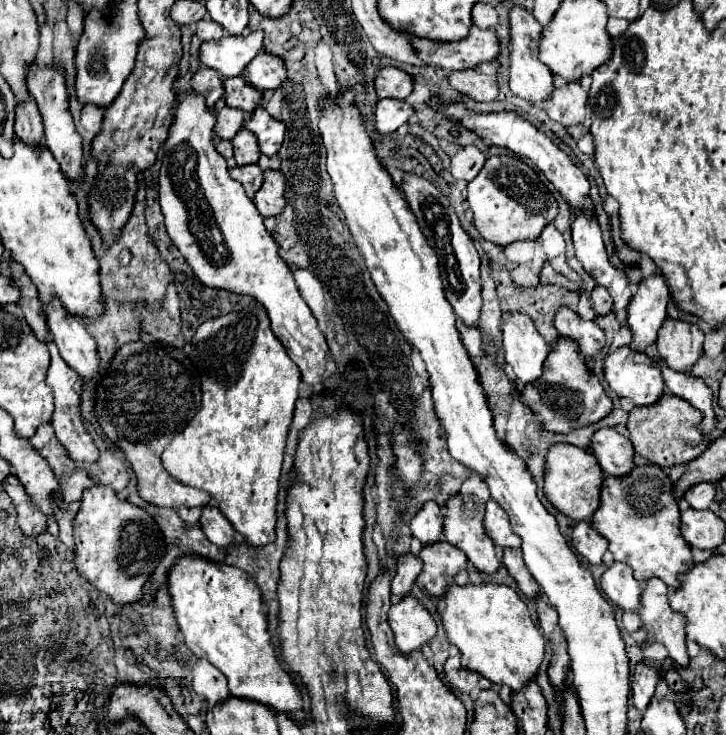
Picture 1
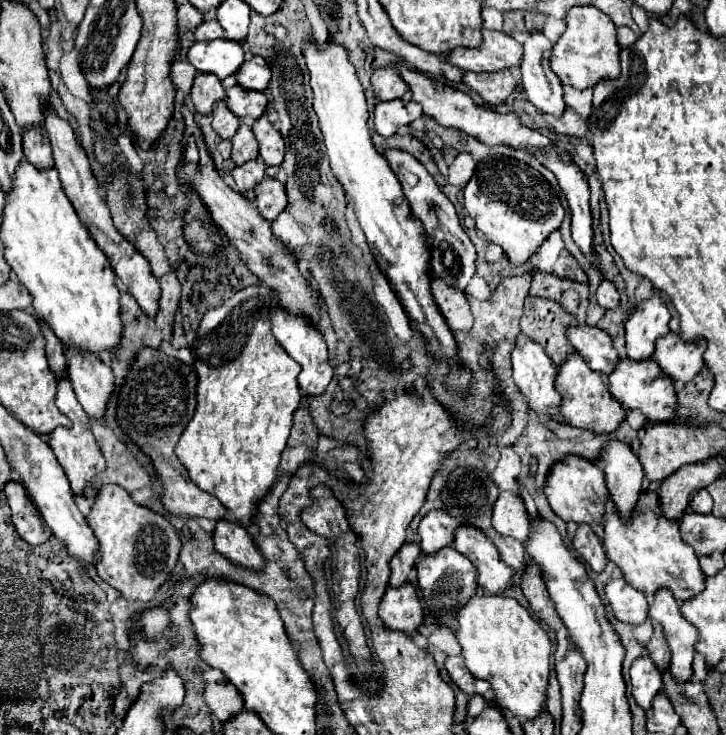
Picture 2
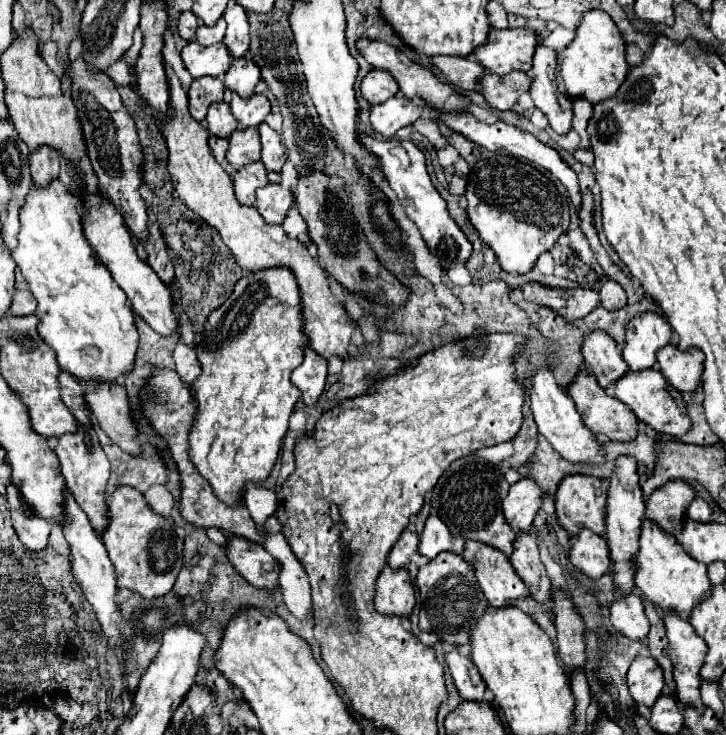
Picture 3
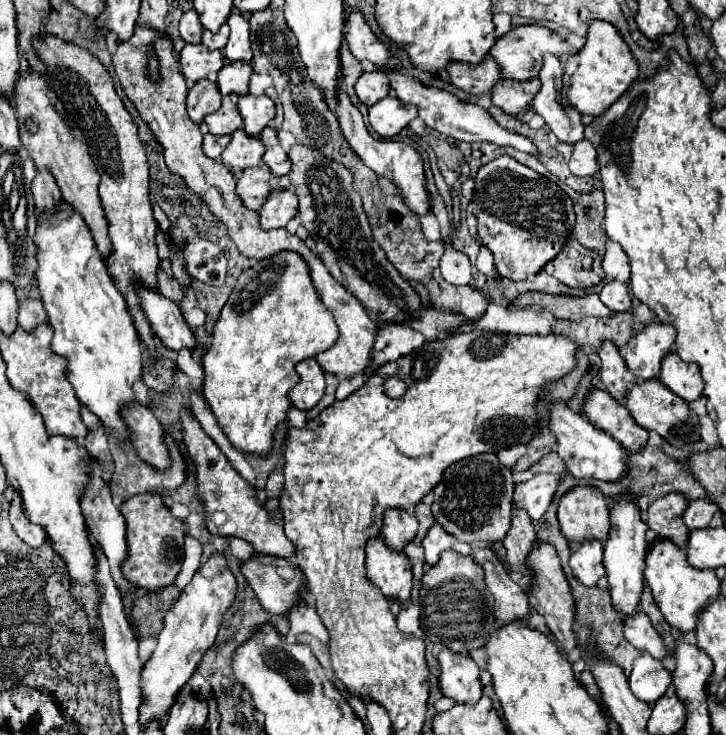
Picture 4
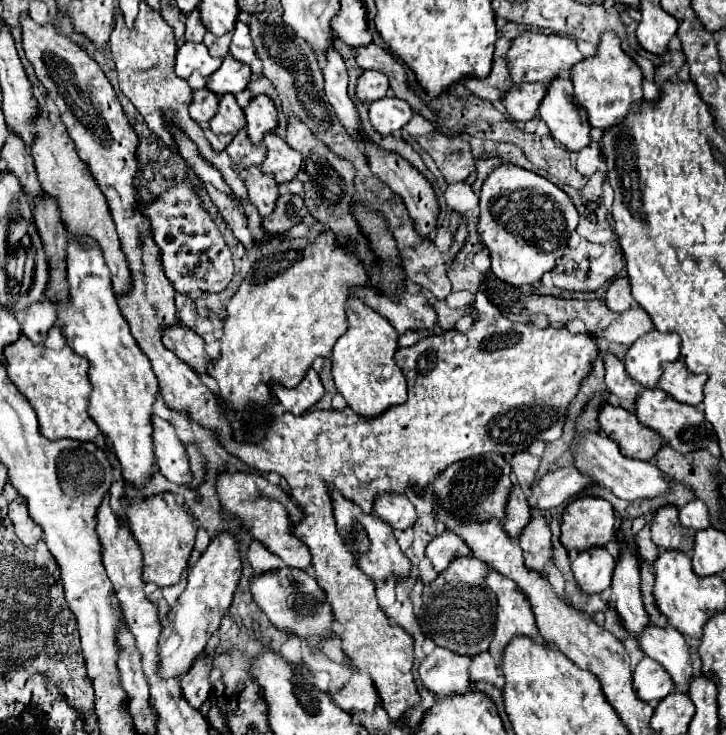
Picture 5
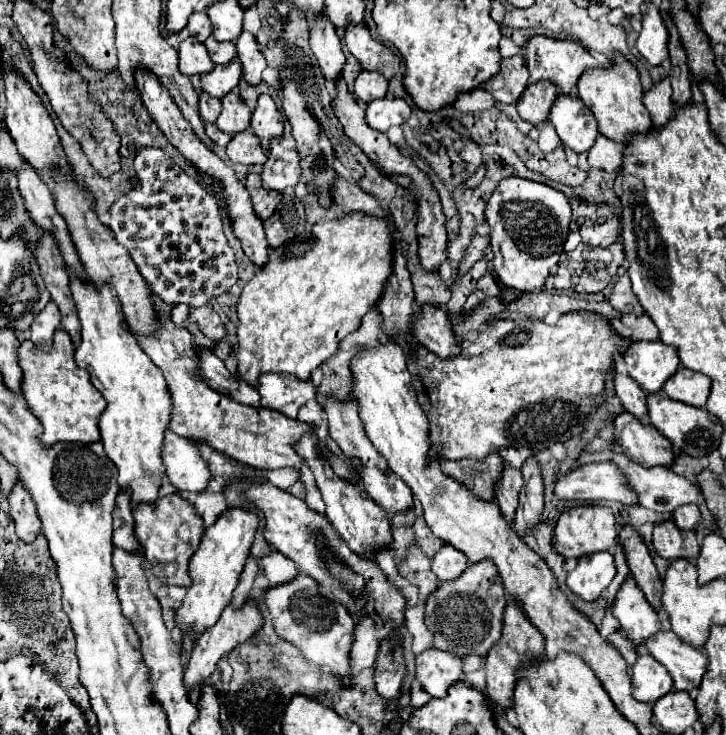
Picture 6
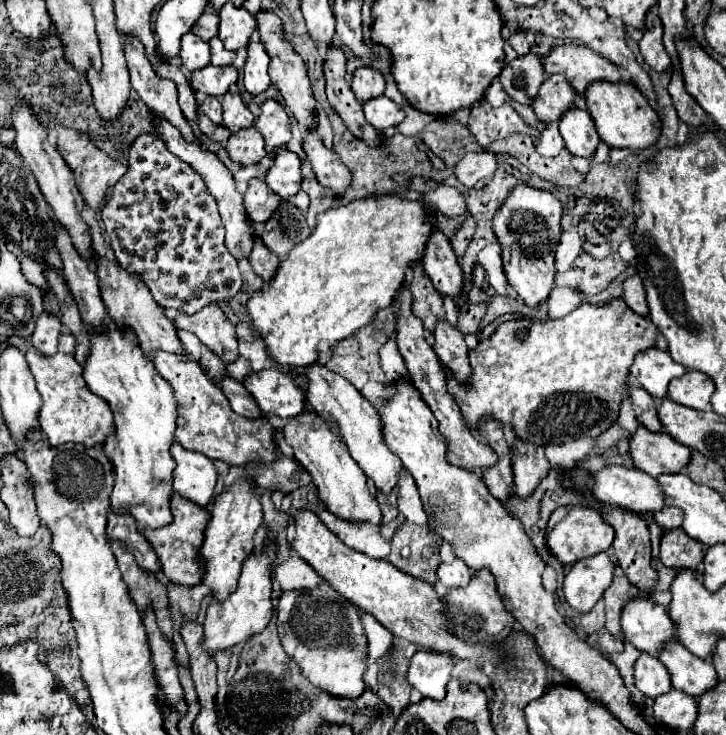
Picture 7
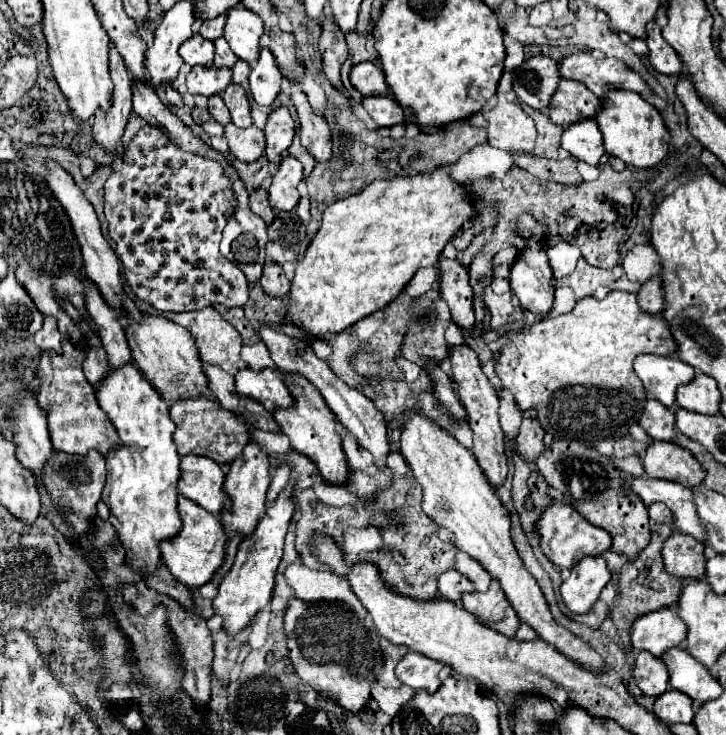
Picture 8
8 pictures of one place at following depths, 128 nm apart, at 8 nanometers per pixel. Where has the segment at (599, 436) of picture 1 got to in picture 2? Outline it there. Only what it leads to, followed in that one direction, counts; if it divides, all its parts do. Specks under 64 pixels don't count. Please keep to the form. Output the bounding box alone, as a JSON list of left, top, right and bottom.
[600,440,642,520]

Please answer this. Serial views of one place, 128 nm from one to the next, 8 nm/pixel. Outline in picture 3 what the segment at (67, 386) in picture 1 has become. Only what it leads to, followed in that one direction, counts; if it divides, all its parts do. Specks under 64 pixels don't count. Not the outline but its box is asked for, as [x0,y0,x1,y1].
[56,430,110,536]

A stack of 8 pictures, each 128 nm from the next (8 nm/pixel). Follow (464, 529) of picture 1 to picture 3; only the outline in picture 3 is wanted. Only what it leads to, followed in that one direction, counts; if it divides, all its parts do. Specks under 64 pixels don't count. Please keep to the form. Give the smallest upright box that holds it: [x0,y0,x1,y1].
[462,542,530,608]

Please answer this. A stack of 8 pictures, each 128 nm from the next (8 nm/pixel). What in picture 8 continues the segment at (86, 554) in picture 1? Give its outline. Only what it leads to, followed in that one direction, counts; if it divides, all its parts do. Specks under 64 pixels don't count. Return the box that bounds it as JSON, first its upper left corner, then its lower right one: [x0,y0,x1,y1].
[160,496,228,590]

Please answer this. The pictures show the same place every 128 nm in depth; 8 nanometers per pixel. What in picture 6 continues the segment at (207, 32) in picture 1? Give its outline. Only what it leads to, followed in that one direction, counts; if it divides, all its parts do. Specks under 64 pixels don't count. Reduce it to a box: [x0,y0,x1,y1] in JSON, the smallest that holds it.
[204,36,236,64]

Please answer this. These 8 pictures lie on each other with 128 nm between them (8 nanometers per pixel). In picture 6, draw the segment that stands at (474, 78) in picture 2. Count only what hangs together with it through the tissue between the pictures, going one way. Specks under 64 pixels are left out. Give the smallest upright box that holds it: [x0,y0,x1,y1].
[516,80,560,124]

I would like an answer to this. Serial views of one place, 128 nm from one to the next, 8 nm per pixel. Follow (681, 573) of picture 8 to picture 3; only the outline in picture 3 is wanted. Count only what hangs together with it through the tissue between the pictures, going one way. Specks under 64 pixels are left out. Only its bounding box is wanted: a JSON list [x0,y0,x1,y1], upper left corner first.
[646,480,694,536]

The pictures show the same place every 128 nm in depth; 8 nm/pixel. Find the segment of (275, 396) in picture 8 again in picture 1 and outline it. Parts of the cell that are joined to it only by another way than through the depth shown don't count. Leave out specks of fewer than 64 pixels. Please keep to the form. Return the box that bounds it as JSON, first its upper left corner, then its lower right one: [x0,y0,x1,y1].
[160,92,328,386]

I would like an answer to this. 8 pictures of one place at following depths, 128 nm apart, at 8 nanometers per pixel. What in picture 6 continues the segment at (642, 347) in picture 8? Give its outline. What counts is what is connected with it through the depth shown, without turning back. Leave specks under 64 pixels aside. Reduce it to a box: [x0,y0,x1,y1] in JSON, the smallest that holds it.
[406,312,632,460]

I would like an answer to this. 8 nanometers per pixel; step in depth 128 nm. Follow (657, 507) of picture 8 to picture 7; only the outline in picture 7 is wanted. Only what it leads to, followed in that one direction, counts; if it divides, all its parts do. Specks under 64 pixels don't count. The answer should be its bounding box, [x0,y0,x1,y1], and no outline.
[654,508,684,530]

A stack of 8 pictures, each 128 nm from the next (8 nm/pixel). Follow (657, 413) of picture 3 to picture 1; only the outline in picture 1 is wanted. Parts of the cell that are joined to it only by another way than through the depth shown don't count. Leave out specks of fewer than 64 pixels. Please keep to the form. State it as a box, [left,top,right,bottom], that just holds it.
[604,346,664,406]

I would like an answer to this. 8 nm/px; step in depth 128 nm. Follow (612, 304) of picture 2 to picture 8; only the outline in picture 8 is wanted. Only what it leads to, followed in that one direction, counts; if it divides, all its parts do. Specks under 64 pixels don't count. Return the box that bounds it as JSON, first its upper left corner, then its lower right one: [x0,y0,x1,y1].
[638,276,664,314]

